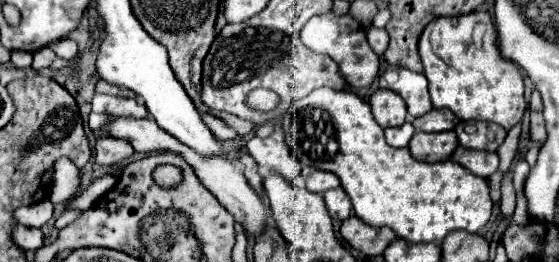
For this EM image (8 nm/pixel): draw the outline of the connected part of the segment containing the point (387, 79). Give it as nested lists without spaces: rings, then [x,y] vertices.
[[[388,67],[380,75],[380,87],[396,91],[408,105],[408,117],[422,117],[432,109],[428,95],[428,81],[422,73],[404,69],[404,67]]]

